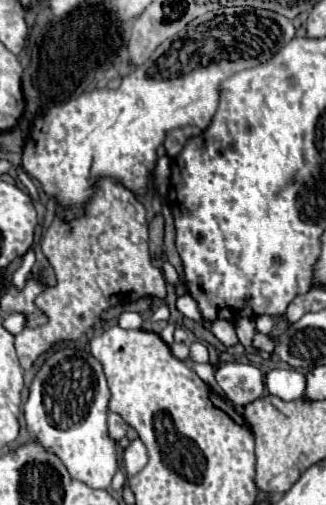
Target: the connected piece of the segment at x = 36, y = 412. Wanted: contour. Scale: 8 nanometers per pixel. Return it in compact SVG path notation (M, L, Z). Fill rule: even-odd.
M63 347L49 355L41 365L39 373L35 375L29 391L29 399L25 403L25 423L27 431L37 435L37 441L53 451L69 469L69 475L77 481L83 481L91 489L109 489L111 479L117 473L117 451L115 441L107 433L107 401L109 401L109 387L103 375L103 369L97 359L91 357L85 349Z

